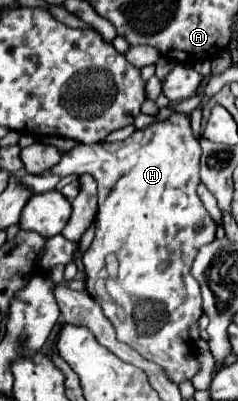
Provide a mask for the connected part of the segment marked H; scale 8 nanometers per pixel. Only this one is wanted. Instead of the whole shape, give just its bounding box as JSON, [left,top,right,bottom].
[21,114,217,384]

